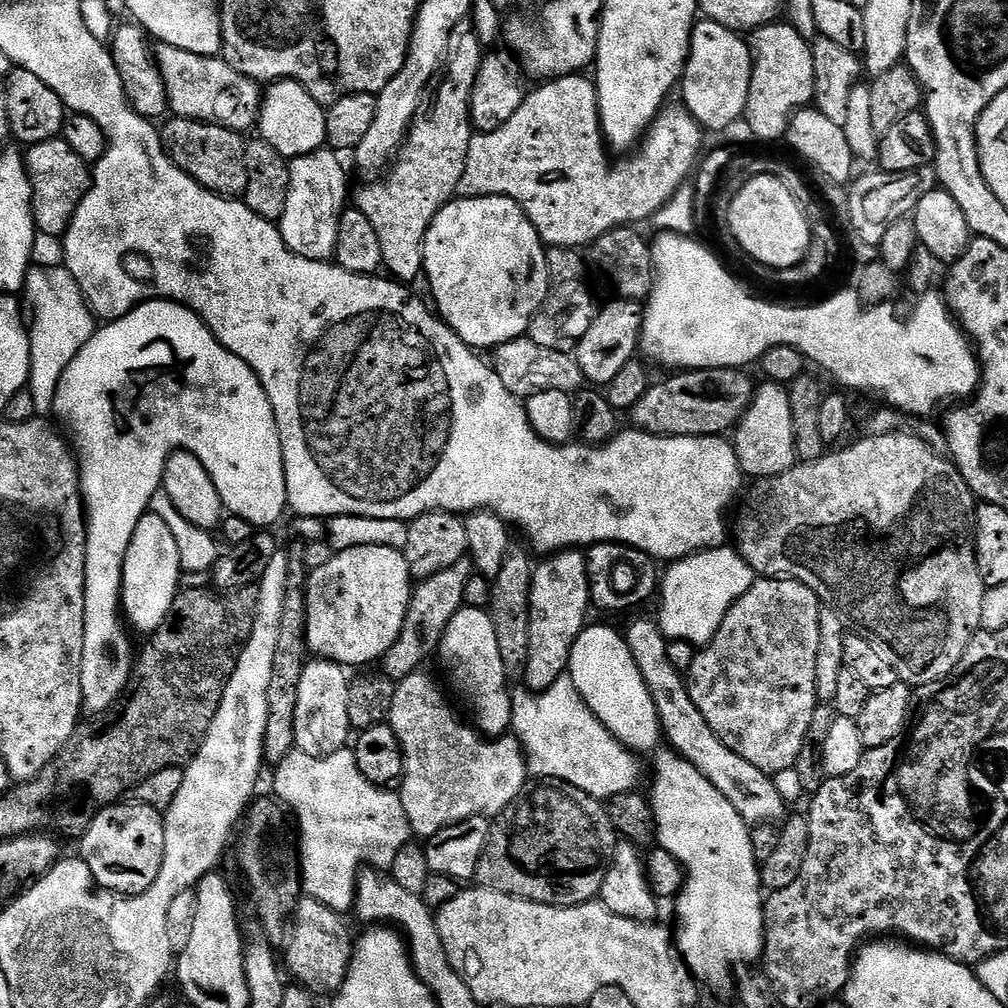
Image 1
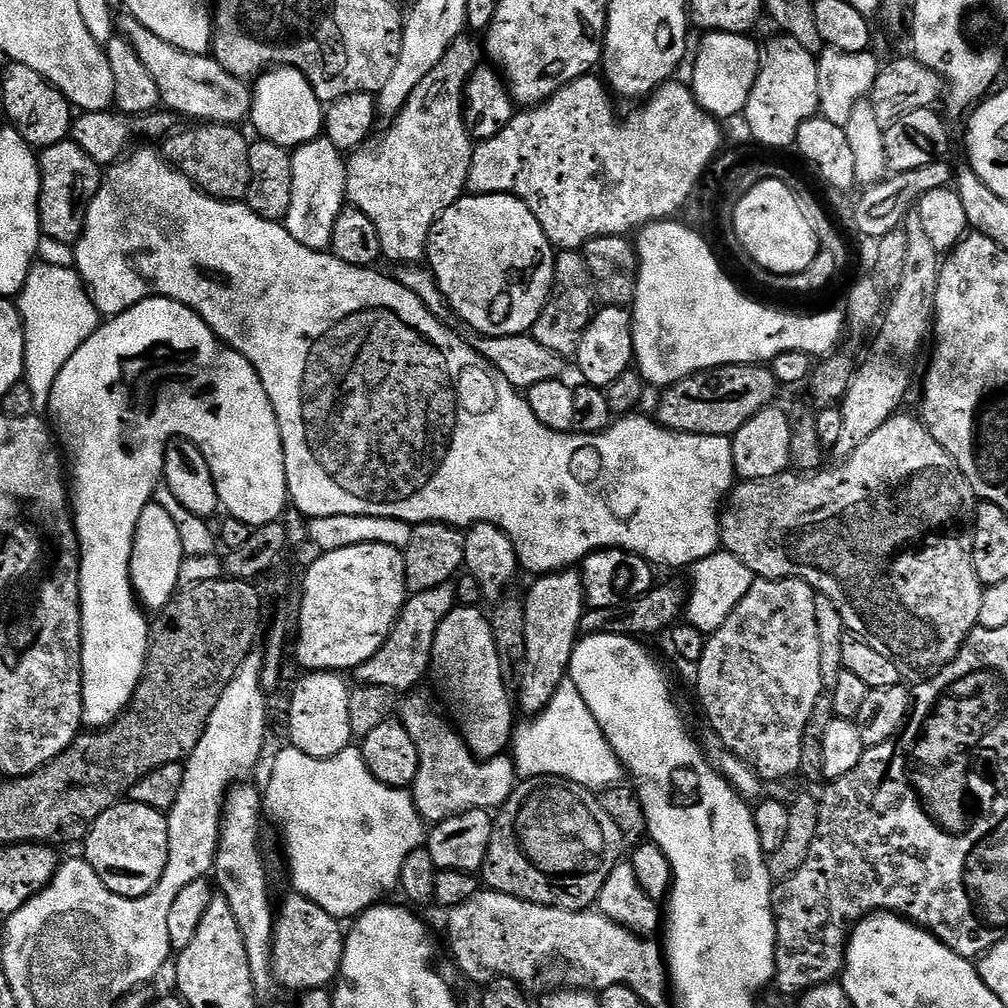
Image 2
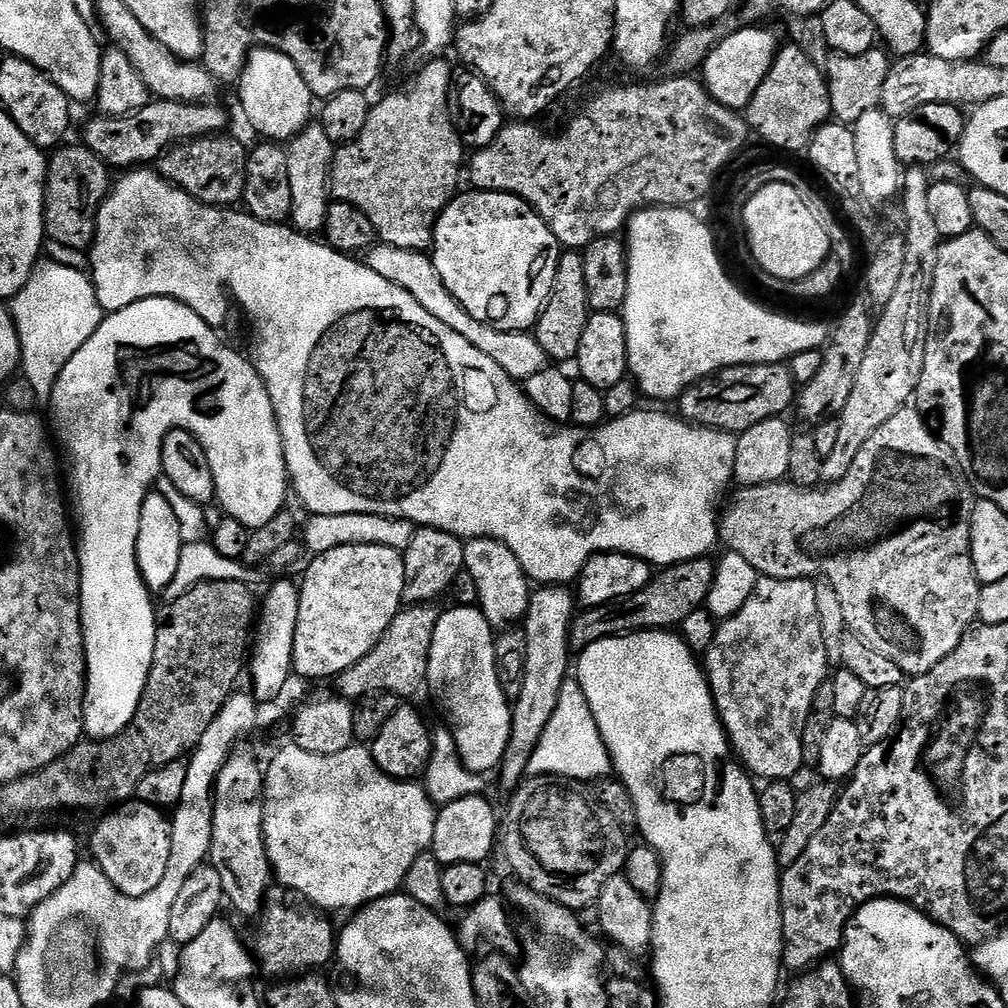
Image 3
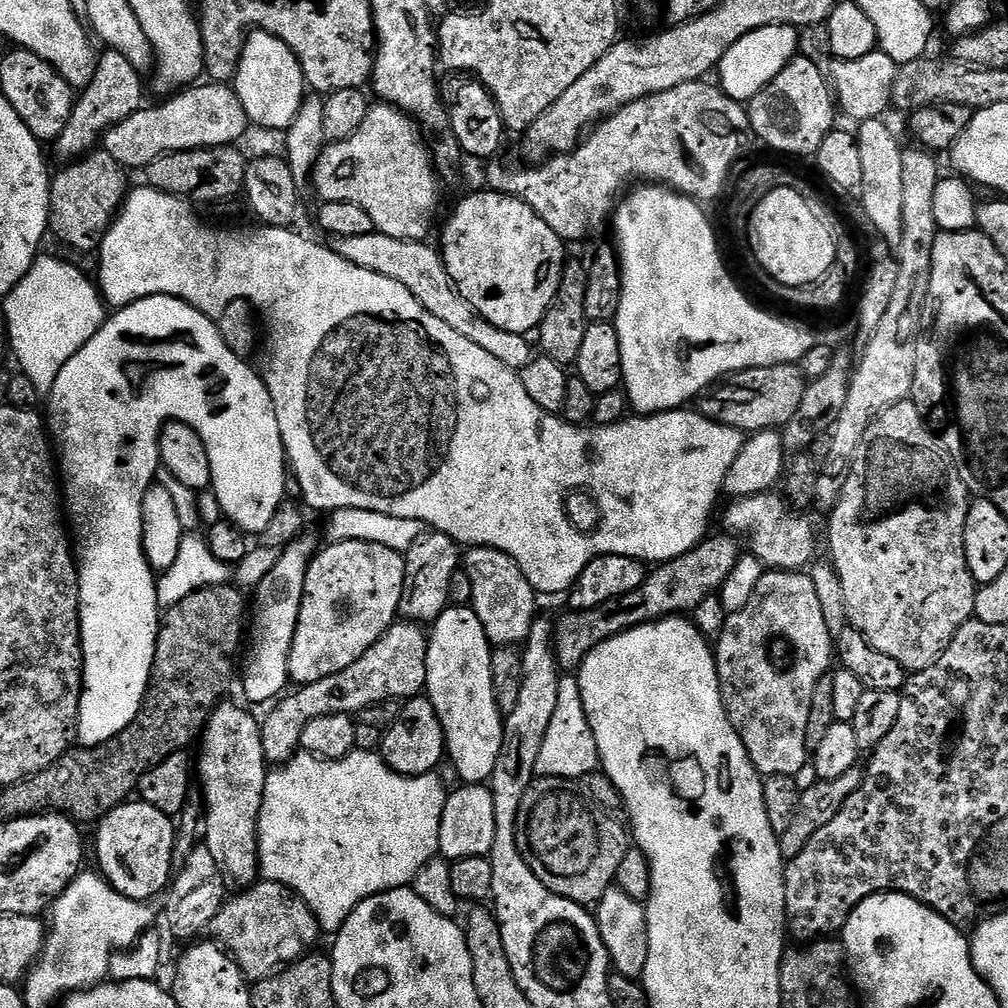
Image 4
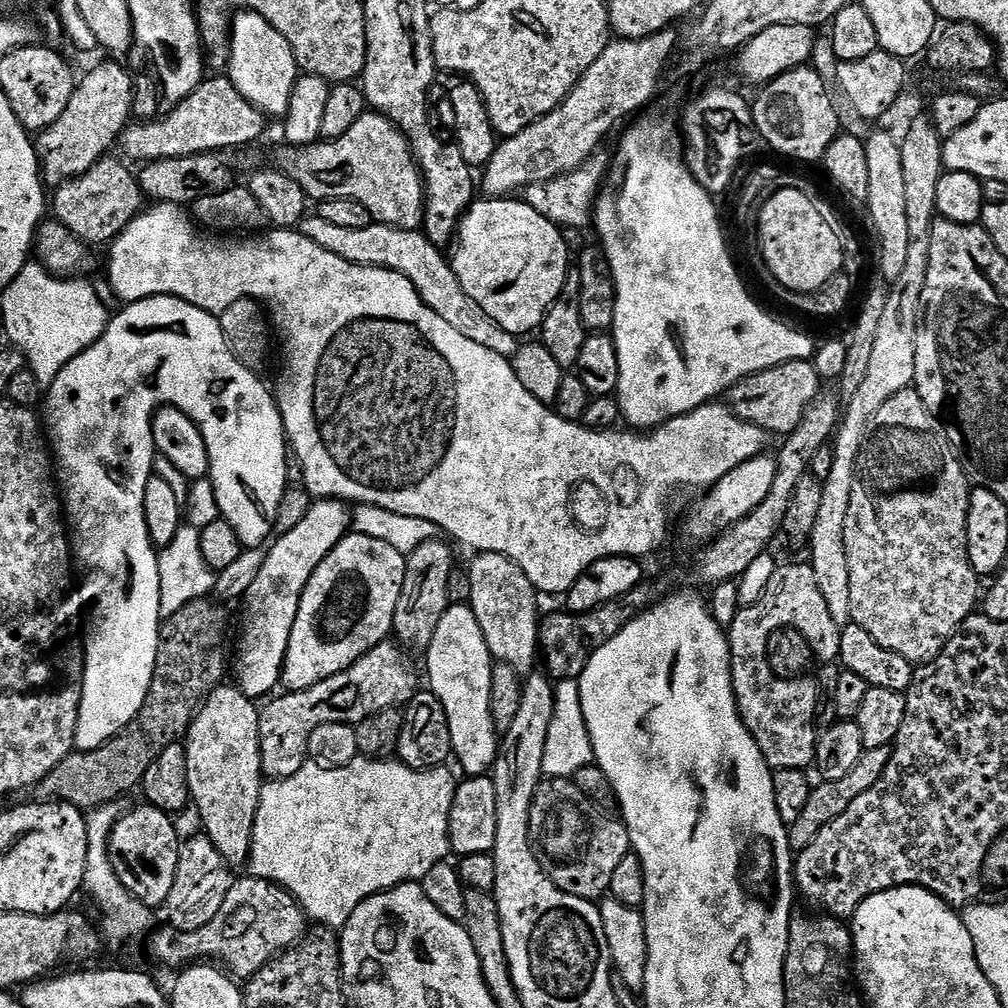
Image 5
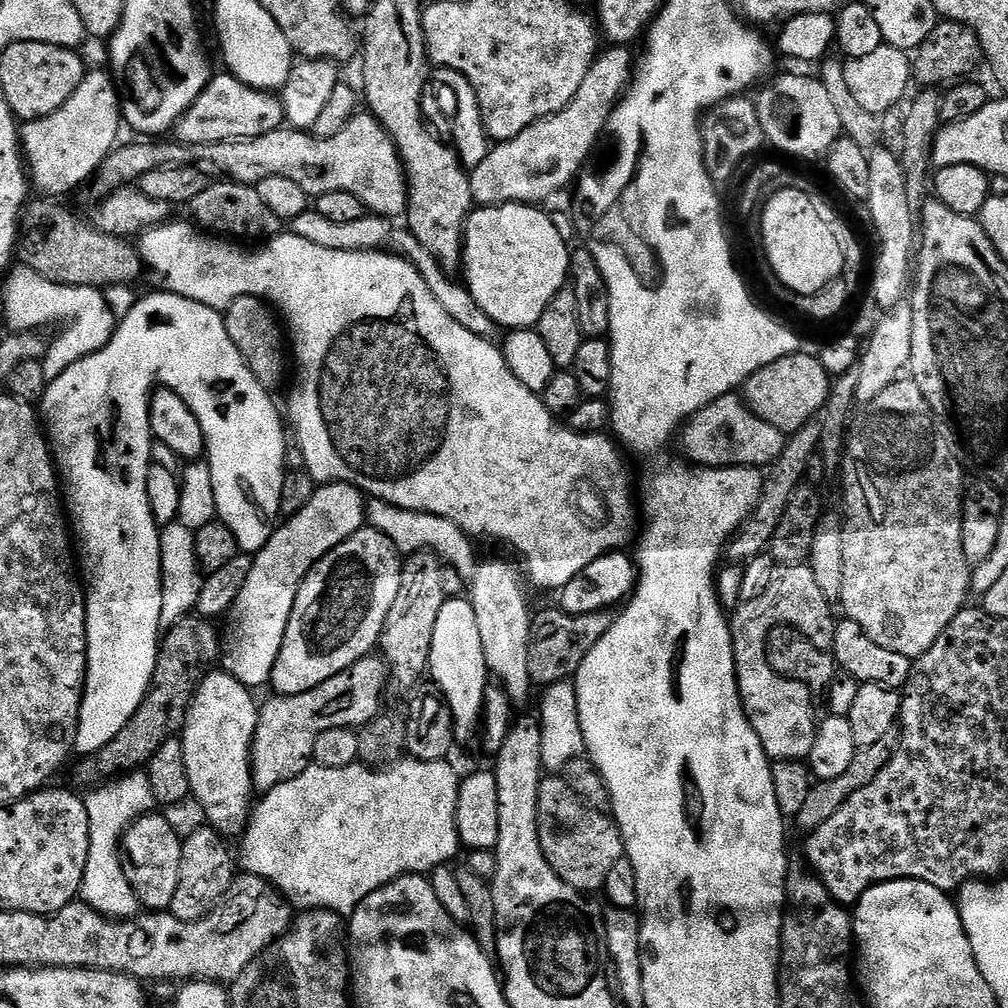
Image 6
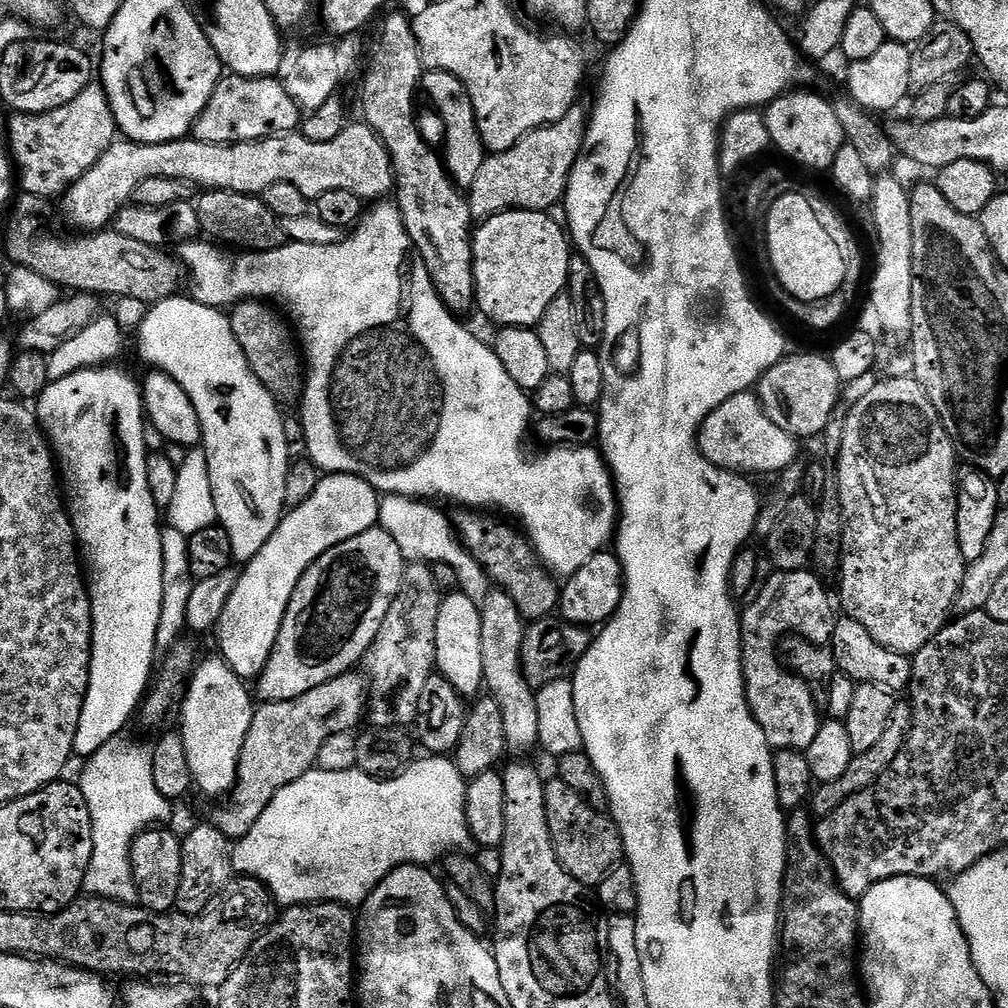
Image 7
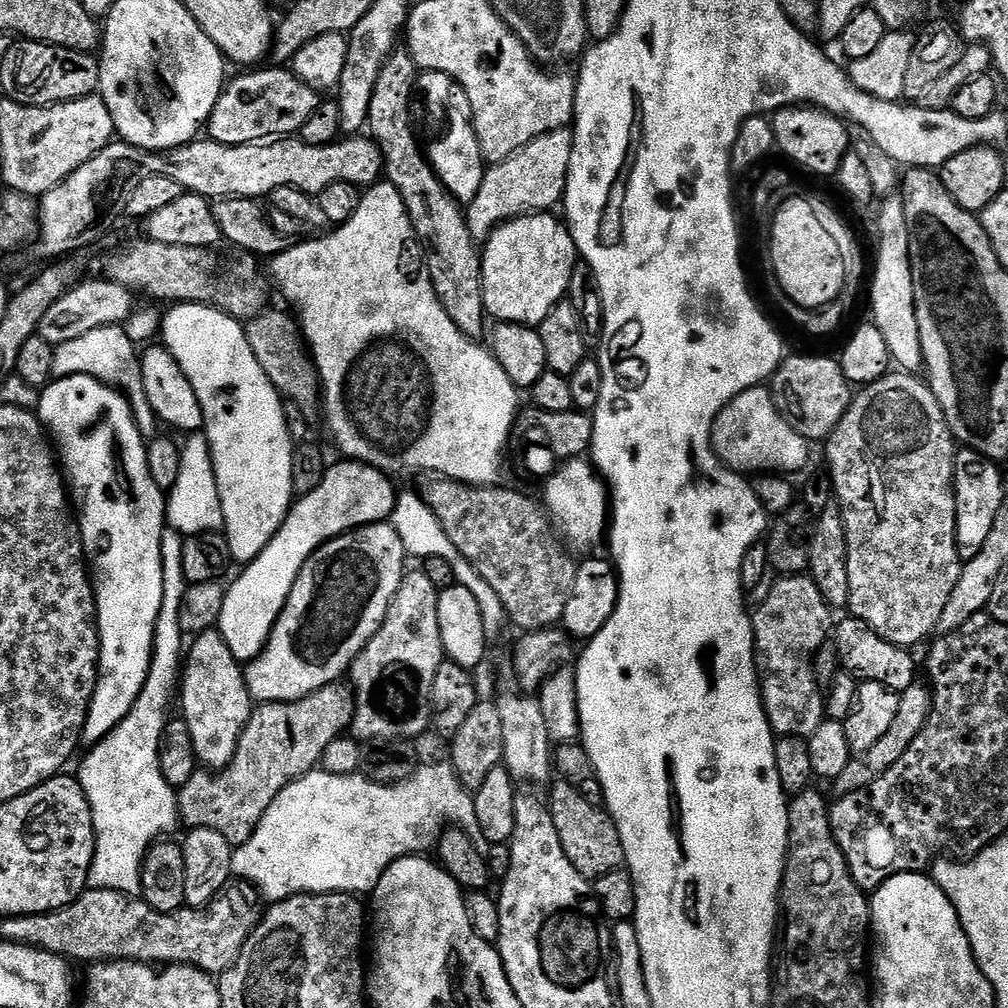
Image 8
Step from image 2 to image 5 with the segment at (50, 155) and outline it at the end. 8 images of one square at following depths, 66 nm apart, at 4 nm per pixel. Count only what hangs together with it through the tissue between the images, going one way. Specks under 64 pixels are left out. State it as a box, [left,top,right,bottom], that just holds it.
[50,154,146,246]

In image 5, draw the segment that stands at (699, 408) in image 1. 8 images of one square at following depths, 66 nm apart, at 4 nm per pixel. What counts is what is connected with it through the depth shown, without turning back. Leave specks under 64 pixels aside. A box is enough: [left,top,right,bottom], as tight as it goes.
[726,360,822,438]

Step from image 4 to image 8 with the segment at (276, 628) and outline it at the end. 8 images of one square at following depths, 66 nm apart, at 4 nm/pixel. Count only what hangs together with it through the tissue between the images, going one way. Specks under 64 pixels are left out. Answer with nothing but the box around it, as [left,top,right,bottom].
[218,458,398,662]

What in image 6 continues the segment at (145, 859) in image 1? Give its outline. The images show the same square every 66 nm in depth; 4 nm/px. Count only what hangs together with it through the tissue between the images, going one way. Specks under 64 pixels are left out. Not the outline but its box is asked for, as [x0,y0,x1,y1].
[120,815,182,910]

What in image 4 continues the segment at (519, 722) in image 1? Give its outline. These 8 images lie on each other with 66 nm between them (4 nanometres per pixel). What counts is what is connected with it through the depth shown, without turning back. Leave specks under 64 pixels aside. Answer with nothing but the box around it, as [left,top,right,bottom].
[536,674,600,782]

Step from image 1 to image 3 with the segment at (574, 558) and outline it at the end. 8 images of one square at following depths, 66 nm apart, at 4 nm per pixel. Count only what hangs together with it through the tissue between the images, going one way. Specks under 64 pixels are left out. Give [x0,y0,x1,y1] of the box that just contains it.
[498,586,574,790]

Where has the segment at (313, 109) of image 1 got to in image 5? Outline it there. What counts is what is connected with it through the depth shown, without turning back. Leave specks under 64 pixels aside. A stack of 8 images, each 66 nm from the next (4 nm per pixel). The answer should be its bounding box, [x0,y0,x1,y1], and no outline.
[227,11,296,117]

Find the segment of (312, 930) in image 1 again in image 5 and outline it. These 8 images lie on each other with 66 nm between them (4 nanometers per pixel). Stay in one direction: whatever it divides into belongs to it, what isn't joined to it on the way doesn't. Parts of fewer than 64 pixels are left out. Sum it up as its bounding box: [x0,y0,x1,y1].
[151,874,306,982]

